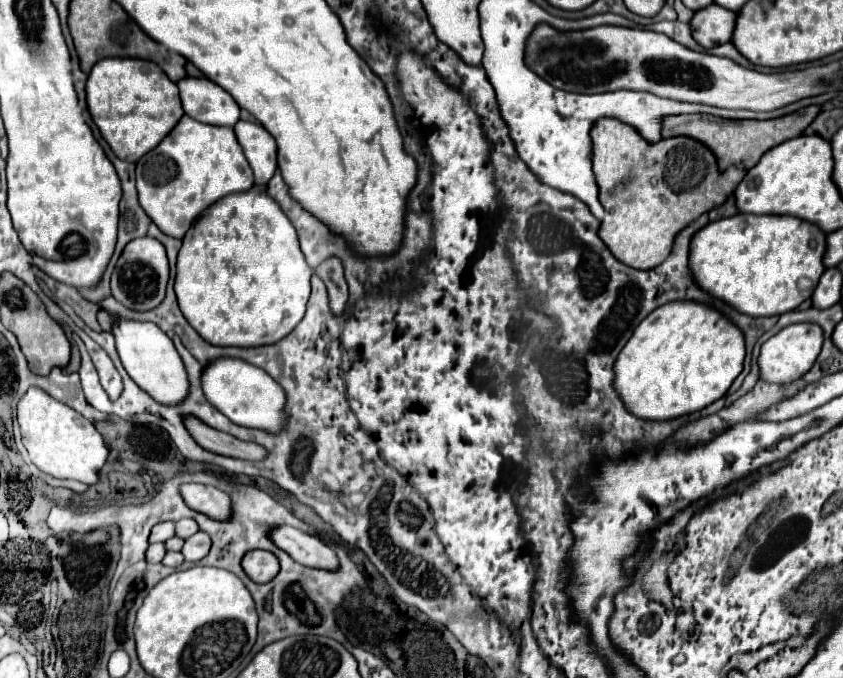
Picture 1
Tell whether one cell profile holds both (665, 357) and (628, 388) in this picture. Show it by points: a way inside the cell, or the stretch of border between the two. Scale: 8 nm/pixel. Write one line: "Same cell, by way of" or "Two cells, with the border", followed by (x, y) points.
Same cell, by way of (652, 368)

